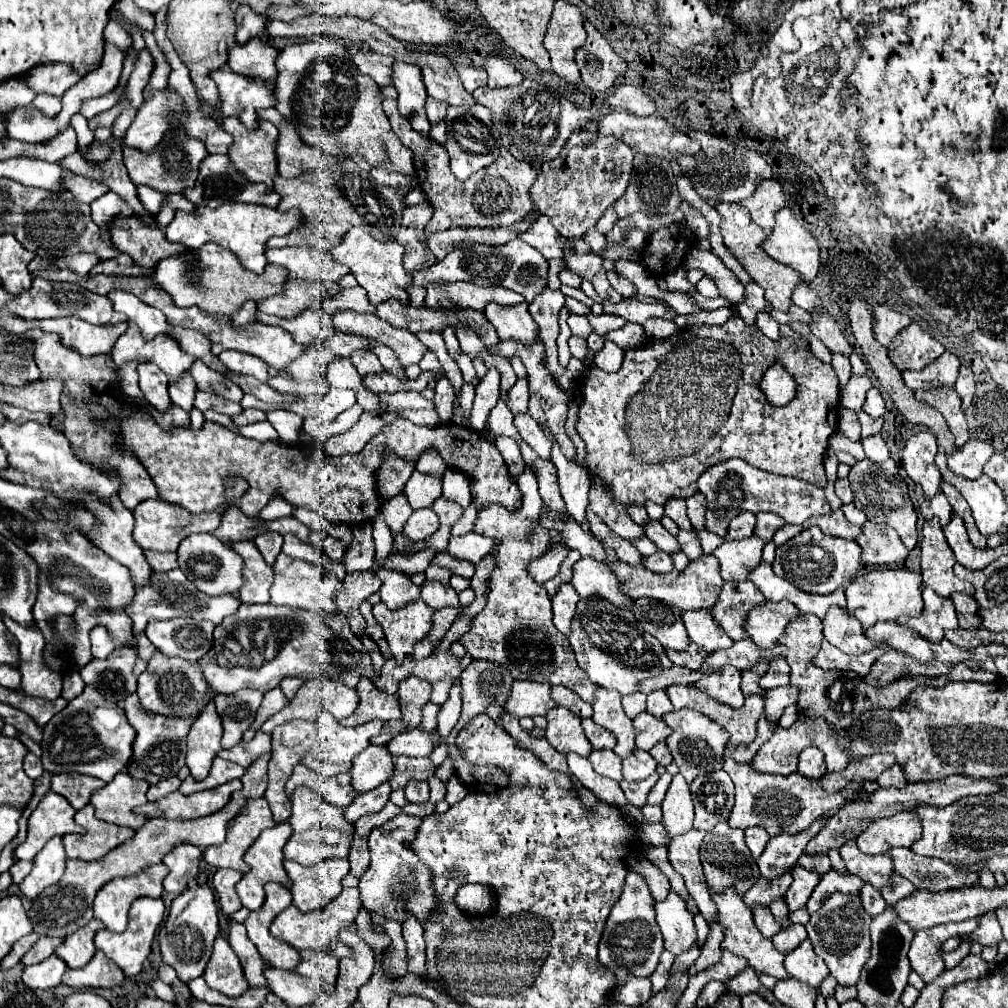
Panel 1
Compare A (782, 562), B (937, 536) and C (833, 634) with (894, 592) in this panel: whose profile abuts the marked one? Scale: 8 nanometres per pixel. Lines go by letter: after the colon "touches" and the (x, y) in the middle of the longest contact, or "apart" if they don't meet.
A: touches (854, 579)
B: touches (921, 579)
C: touches (856, 618)

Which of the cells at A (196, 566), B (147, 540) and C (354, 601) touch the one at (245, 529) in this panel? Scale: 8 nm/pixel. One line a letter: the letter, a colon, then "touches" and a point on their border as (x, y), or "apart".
A: touches (220, 540)
B: touches (219, 522)
C: apart

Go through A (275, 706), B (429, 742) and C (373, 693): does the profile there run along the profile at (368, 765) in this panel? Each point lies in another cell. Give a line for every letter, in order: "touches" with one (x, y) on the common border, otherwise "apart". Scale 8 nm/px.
A: apart
B: touches (389, 751)
C: apart

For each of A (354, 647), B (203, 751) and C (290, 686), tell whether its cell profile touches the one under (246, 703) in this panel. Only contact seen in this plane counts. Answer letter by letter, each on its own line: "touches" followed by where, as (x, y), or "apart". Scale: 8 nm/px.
A: touches (240, 689)
B: touches (221, 723)
C: apart

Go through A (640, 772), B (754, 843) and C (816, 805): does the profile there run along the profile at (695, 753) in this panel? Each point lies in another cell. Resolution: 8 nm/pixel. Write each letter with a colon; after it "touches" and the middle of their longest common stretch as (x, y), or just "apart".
A: apart
B: apart
C: touches (723, 761)

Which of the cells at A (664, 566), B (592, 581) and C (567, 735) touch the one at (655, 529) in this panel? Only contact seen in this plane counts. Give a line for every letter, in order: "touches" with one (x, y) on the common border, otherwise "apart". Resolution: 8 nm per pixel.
A: touches (665, 551)
B: apart
C: apart

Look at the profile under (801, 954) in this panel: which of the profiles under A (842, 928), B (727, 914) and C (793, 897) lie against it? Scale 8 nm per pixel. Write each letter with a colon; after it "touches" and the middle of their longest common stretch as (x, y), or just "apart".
A: touches (818, 955)
B: touches (784, 966)
C: apart

